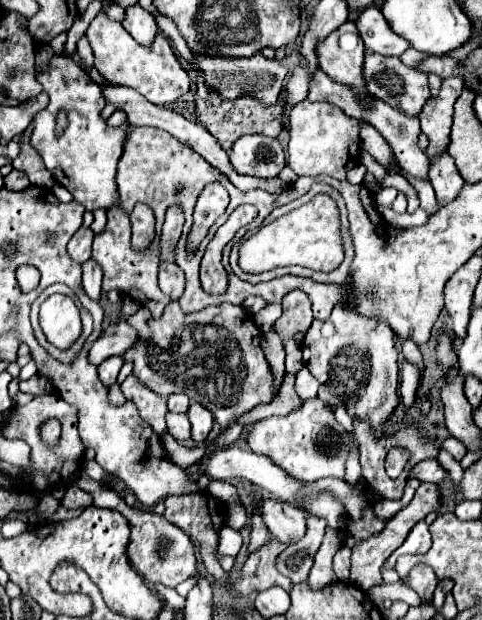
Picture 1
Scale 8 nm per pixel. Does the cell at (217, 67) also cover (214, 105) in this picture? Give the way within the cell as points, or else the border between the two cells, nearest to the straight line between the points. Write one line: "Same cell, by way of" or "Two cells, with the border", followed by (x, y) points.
Two cells, with the border (210, 89), (217, 90), (221, 98), (224, 99), (235, 99), (245, 94), (252, 94), (260, 98), (267, 106), (275, 104), (279, 96), (284, 94)

